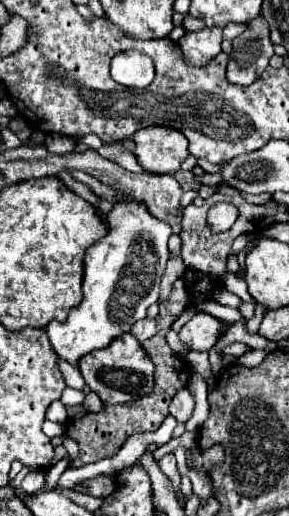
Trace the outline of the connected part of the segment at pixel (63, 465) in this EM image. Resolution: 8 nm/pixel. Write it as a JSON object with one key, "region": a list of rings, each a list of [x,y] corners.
{"region":[[[62,458],[58,460],[48,472],[46,472],[46,482],[48,482],[48,488],[46,490],[52,490],[52,486],[58,482],[58,478],[62,476],[62,472],[68,468],[68,458]]]}

